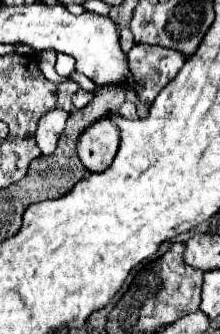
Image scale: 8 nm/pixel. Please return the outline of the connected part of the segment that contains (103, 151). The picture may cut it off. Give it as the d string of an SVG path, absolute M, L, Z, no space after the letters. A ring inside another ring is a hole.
M99 119L95 125L85 129L83 137L79 139L77 153L81 163L91 173L105 171L119 147L119 129L111 119Z

